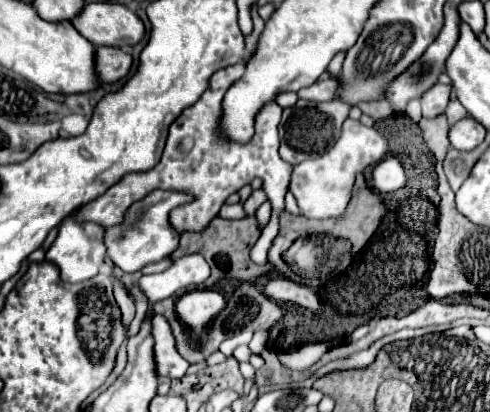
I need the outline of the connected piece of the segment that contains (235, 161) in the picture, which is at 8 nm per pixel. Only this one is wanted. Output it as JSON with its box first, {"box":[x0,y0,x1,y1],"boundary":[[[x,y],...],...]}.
{"box":[74,62,292,264],"boundary":[[[242,62],[214,72],[208,80],[208,88],[202,94],[202,98],[196,104],[192,104],[190,108],[186,108],[172,122],[170,134],[168,134],[168,140],[166,140],[166,148],[164,148],[160,162],[148,172],[126,174],[118,184],[114,184],[114,188],[108,188],[98,200],[92,200],[90,204],[84,204],[82,208],[78,208],[78,212],[74,214],[74,220],[80,222],[80,224],[82,222],[96,222],[96,224],[102,224],[102,226],[120,224],[124,212],[128,210],[128,206],[132,202],[144,198],[148,192],[152,192],[156,188],[162,188],[162,190],[190,192],[196,198],[194,204],[190,202],[186,206],[172,210],[172,214],[170,214],[172,226],[178,232],[182,232],[182,230],[202,230],[202,228],[206,228],[210,218],[218,216],[220,206],[226,202],[226,198],[230,194],[238,192],[244,184],[250,184],[254,178],[260,178],[264,182],[262,188],[264,188],[264,192],[266,192],[266,196],[272,204],[272,218],[270,218],[270,224],[262,230],[260,240],[254,244],[252,258],[258,264],[266,262],[270,244],[278,234],[278,216],[284,212],[284,196],[288,192],[292,166],[286,164],[278,154],[278,148],[280,148],[278,124],[280,124],[282,108],[276,102],[266,104],[260,110],[260,114],[256,116],[256,134],[252,136],[252,140],[248,144],[228,142],[228,140],[222,140],[216,134],[222,98],[224,98],[226,90],[230,88],[230,84],[236,82],[238,76],[242,76],[242,74],[244,74]]]}

